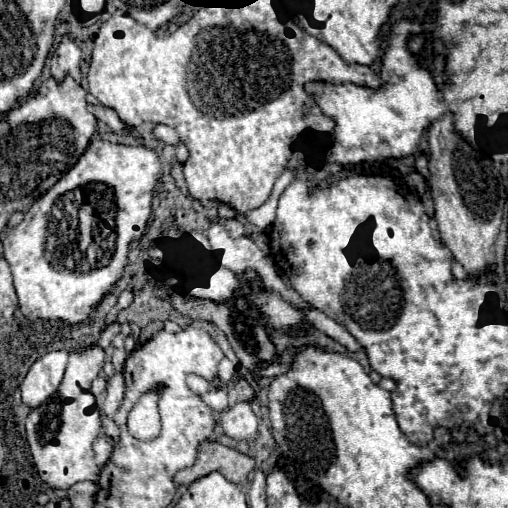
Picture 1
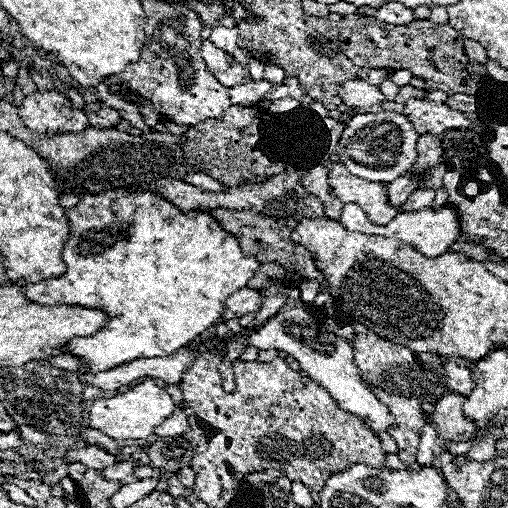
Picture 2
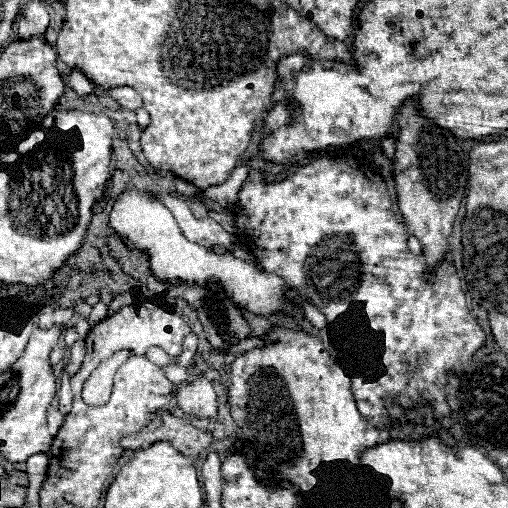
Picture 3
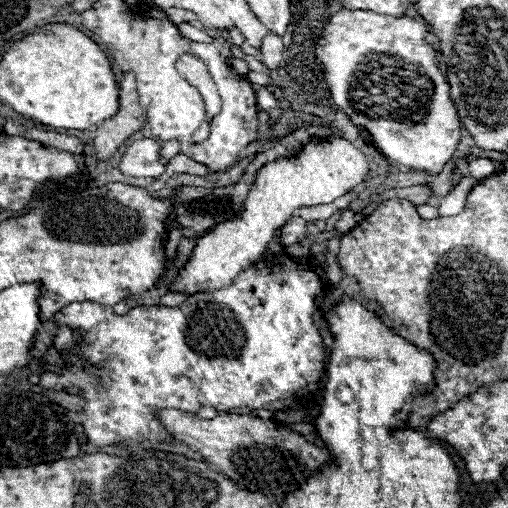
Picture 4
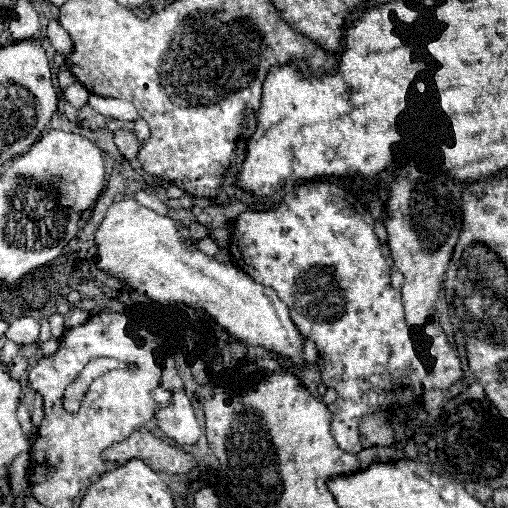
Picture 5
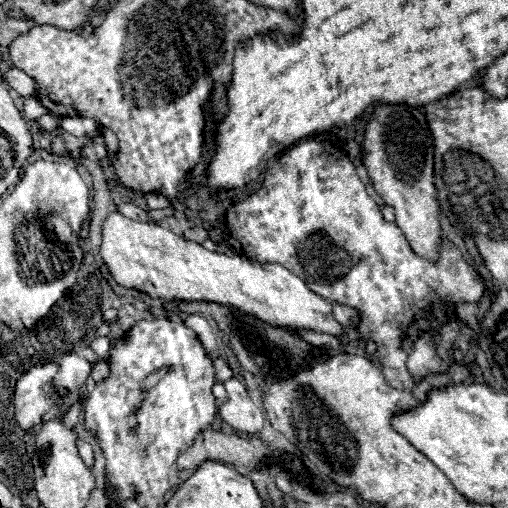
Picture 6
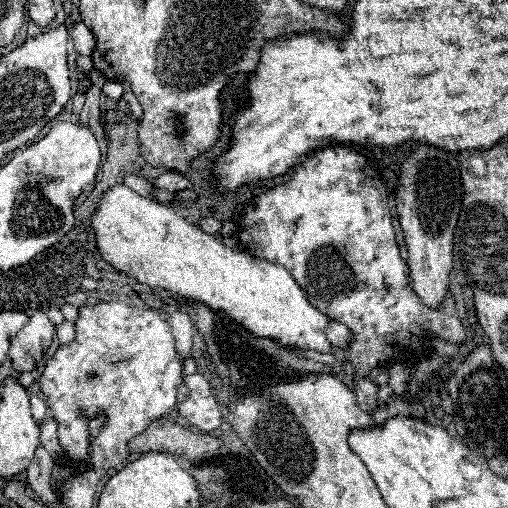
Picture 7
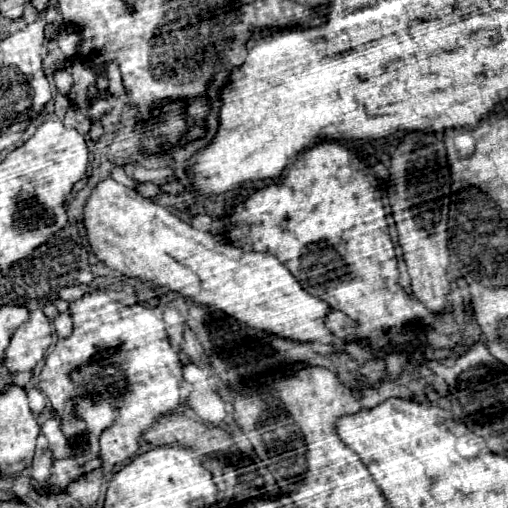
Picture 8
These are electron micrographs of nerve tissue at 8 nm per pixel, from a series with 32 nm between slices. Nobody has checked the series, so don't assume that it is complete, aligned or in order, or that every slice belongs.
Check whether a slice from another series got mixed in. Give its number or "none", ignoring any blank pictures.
2

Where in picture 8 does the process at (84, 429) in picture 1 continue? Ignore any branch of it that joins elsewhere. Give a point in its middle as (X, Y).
(11, 429)

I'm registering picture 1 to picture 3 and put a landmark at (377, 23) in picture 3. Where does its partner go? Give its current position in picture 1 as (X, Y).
(399, 44)

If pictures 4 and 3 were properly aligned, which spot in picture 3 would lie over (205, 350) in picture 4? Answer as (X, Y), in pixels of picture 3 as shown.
(354, 271)

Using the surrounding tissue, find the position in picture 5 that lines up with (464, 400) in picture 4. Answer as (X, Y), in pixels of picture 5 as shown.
(299, 30)

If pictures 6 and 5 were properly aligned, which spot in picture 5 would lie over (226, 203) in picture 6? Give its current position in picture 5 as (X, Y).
(242, 211)

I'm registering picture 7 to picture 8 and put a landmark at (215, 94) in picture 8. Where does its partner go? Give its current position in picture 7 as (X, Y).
(221, 98)

